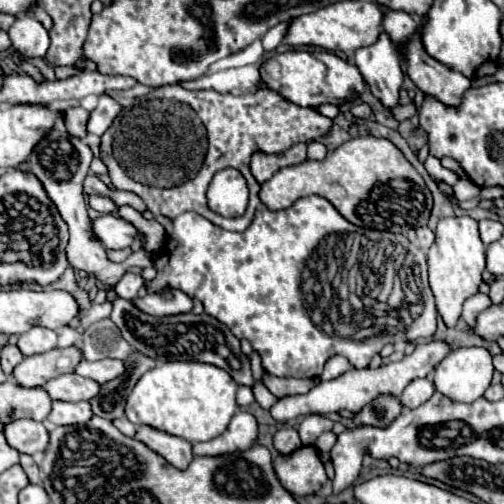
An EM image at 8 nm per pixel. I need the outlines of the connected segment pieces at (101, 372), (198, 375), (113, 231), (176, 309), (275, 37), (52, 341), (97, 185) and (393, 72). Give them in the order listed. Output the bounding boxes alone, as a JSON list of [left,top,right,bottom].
[[74,360,126,384],[126,362,236,444],[92,214,140,250],[134,288,192,316],[262,20,292,52],[18,326,58,356],[84,174,112,194],[354,34,404,110]]

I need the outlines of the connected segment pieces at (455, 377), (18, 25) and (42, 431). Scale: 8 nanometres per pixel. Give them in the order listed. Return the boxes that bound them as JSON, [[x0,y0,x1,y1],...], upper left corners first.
[[434,348,492,402],[8,14,50,58],[4,420,48,454]]

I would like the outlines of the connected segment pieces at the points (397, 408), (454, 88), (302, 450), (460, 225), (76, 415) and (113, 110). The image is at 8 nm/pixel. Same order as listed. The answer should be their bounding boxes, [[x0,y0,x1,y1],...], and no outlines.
[[352,394,404,428],[404,34,470,108],[274,446,328,496],[428,216,486,328],[48,402,92,426],[88,96,122,136]]

